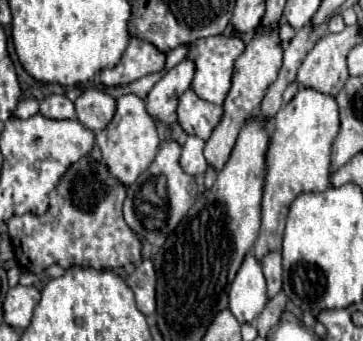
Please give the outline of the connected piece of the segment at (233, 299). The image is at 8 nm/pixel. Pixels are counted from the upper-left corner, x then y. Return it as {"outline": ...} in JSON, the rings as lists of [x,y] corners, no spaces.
{"outline":[[[250,251],[230,289],[230,311],[240,323],[252,323],[268,301],[260,259]]]}

